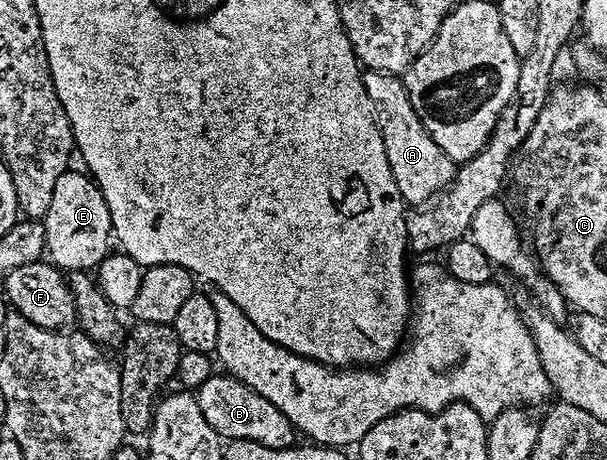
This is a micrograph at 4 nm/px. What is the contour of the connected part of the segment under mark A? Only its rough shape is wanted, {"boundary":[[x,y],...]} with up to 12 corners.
{"boundary":[[363,76],[405,204],[427,204],[458,165],[438,149],[401,76]]}

